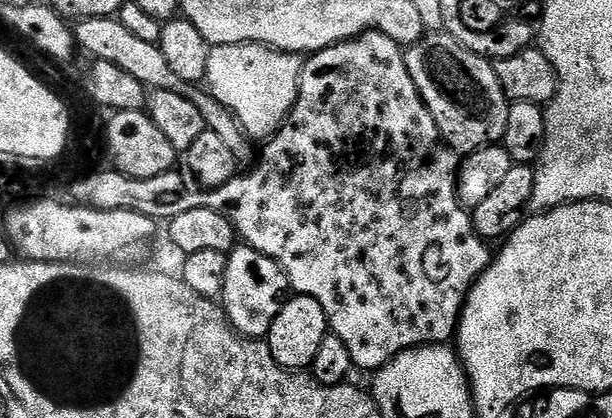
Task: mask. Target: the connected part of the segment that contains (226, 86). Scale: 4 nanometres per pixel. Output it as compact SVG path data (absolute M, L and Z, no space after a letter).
M215 45L209 50L205 81L208 92L213 94L224 109L233 114L237 124L250 138L265 139L280 129L297 98L302 64L302 58L298 54L282 53L280 49L271 49L267 45Z

